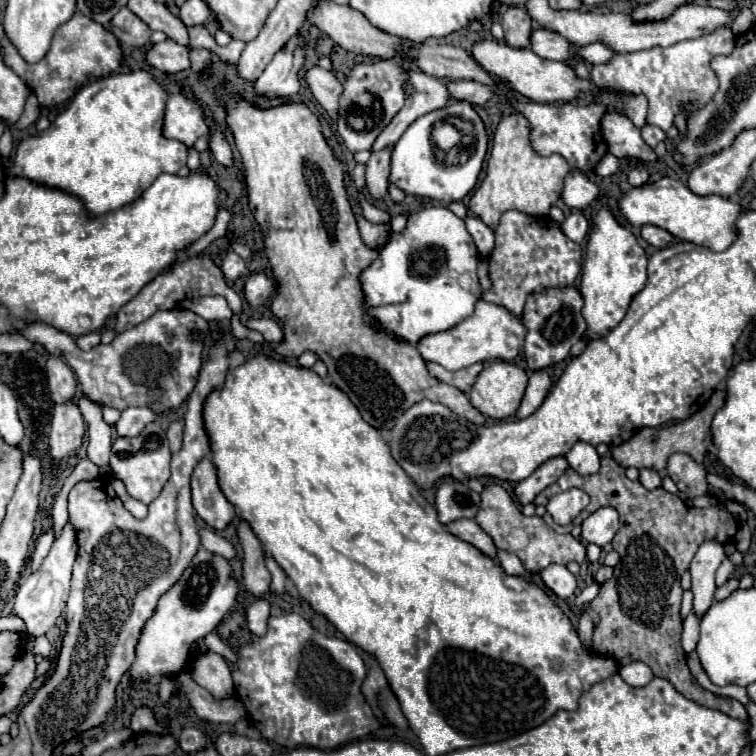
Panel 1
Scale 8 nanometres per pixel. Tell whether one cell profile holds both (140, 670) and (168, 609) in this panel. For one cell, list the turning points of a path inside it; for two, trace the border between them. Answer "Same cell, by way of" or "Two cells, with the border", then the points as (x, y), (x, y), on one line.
Same cell, by way of (157, 640)

